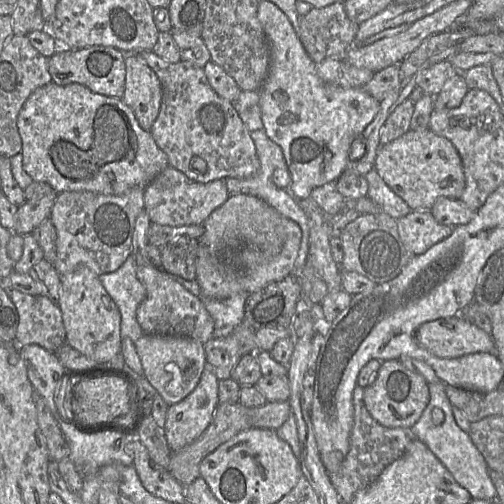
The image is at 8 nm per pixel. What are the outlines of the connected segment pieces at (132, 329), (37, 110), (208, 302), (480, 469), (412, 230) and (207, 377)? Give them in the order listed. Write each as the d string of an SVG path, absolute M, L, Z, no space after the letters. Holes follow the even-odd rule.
M130 254L122 266L120 266L116 271L102 274L99 276L99 279L120 311L121 338L127 337L135 342L144 334L137 321L136 312L141 302L146 298L146 289L137 278L134 256Z
M51 82L36 89L24 103L17 118L22 139L23 168L34 182L48 183L56 193L89 191L120 195L134 187L147 187L169 166L169 159L156 144L151 133L142 129L130 107L120 98L92 92L78 84Z
M172 276L191 294L198 297L214 321L213 338L230 334L244 319L245 302L250 293L238 293L226 299L211 299L201 293L197 280Z
M436 381L429 384L430 399L419 420L411 427L417 438L433 452L433 454L450 471L457 483L465 488L473 499L494 499L497 497L496 488L490 478L488 467L483 455L474 445L467 432L456 423L453 415L453 405L445 392L445 383ZM440 409L444 413L444 421L440 425L432 422L432 411Z
M412 210L397 219L397 227L402 242L415 255L425 253L454 230L453 226L437 222L430 210Z
M206 362L196 388L183 400L168 407L164 431L168 446L172 452L178 451L194 442L210 425L219 404L219 381L213 372L213 367Z

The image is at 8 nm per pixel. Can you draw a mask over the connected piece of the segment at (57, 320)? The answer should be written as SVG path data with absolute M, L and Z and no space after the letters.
M10 291L10 299L19 314L15 342L19 346L36 344L56 353L65 343L66 334L61 309L42 295Z

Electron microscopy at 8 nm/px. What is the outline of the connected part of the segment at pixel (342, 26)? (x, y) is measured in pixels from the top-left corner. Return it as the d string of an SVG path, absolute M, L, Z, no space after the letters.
M335 2L322 8L313 7L306 15L300 16L299 37L303 43L305 50L315 63L320 63L325 59L344 59L348 50L354 46L352 42L358 31L358 25L347 16L343 2Z

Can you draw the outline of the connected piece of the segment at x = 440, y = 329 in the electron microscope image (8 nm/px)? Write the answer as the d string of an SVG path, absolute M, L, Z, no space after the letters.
M462 316L425 322L417 329L416 339L438 357L457 358L478 352L495 353L491 335Z

